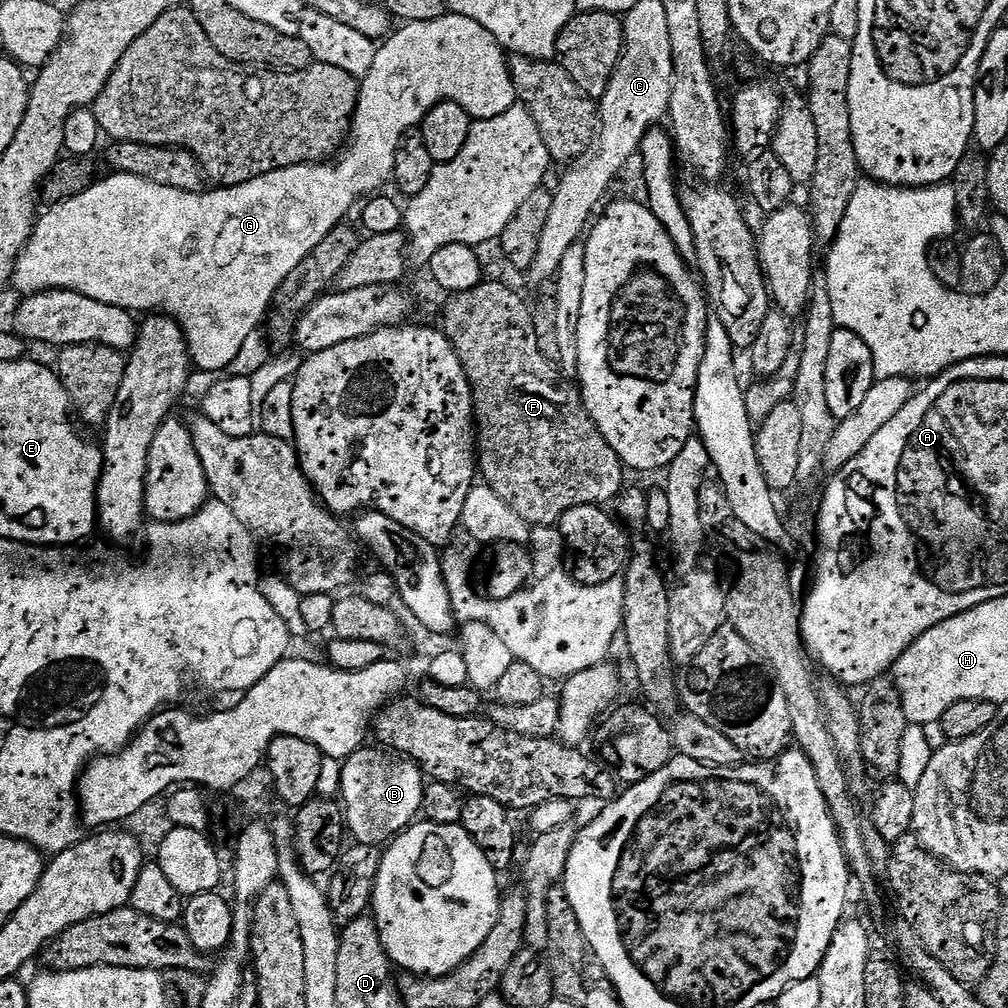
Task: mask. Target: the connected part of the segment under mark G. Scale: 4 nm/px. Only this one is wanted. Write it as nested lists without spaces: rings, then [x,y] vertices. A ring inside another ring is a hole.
[[[445,14],[440,16],[436,20],[427,20],[426,22],[408,22],[403,26],[397,27],[395,31],[391,33],[377,47],[376,49],[376,57],[374,58],[374,62],[370,66],[370,70],[367,74],[362,77],[359,81],[360,93],[358,94],[358,102],[356,103],[356,112],[352,115],[352,126],[350,129],[350,139],[347,141],[346,147],[335,157],[334,162],[313,162],[311,164],[295,164],[294,166],[286,166],[285,168],[279,168],[278,170],[274,170],[273,172],[265,172],[264,175],[259,176],[258,178],[254,178],[250,182],[242,182],[241,184],[235,184],[234,186],[230,186],[229,188],[221,188],[219,186],[213,187],[211,190],[213,192],[208,192],[209,190],[201,190],[198,192],[187,192],[186,190],[178,190],[177,188],[171,188],[170,186],[162,186],[158,182],[150,182],[146,178],[138,178],[137,176],[131,176],[130,174],[126,174],[125,172],[118,172],[115,174],[105,175],[103,178],[97,179],[95,184],[91,184],[86,191],[82,194],[78,194],[74,198],[70,198],[69,200],[62,200],[59,204],[51,205],[47,210],[48,213],[41,215],[39,219],[36,221],[35,228],[32,229],[32,237],[28,239],[28,245],[24,247],[24,249],[20,252],[20,256],[16,259],[16,271],[14,273],[14,284],[15,287],[21,288],[21,293],[24,294],[35,294],[37,292],[42,292],[45,290],[51,290],[53,288],[65,288],[66,290],[70,290],[71,292],[77,292],[78,294],[82,294],[83,296],[89,296],[90,298],[94,298],[98,302],[106,302],[112,306],[118,306],[119,308],[126,309],[127,312],[133,314],[152,314],[159,310],[161,313],[167,314],[172,317],[172,319],[178,321],[180,323],[180,328],[184,331],[184,336],[188,340],[188,353],[192,356],[193,365],[197,369],[199,369],[203,364],[220,364],[224,367],[225,370],[231,369],[232,363],[234,362],[234,358],[238,358],[238,350],[242,350],[242,346],[246,343],[246,338],[250,334],[254,334],[258,329],[265,323],[266,317],[271,309],[272,300],[276,296],[276,291],[280,289],[282,286],[282,282],[286,279],[288,275],[293,272],[298,265],[302,261],[304,261],[308,255],[310,254],[310,250],[314,250],[314,246],[318,246],[318,242],[322,242],[322,238],[326,238],[326,234],[330,234],[330,230],[334,230],[338,225],[342,223],[345,219],[344,216],[348,211],[351,210],[352,207],[355,206],[356,203],[359,205],[361,201],[365,198],[371,197],[373,194],[379,193],[381,191],[380,188],[384,183],[389,183],[392,180],[392,171],[394,170],[394,154],[396,153],[396,147],[398,146],[398,142],[402,138],[402,134],[406,134],[406,130],[408,128],[417,127],[424,120],[424,115],[428,113],[431,108],[435,104],[442,103],[443,100],[453,100],[454,102],[458,102],[465,110],[468,111],[468,115],[472,117],[473,121],[485,120],[486,118],[498,118],[498,114],[506,114],[506,110],[510,110],[511,108],[517,107],[518,97],[516,94],[516,87],[514,86],[514,82],[512,81],[512,75],[510,74],[510,70],[508,69],[509,57],[506,55],[505,49],[501,48],[500,43],[494,38],[494,34],[490,34],[490,30],[486,30],[483,26],[481,26],[478,22],[474,22],[470,18],[466,18],[465,16],[458,16],[455,14]]]

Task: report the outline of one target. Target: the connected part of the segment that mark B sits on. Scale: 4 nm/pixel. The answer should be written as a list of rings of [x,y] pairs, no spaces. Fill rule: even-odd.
[[[365,746],[343,761],[340,791],[346,809],[346,828],[361,844],[383,845],[404,831],[421,815],[426,777],[420,765],[383,747]]]

